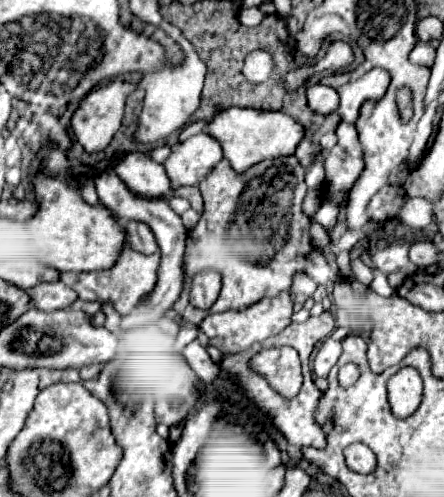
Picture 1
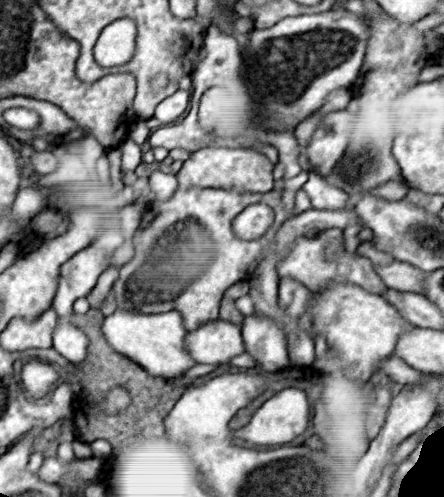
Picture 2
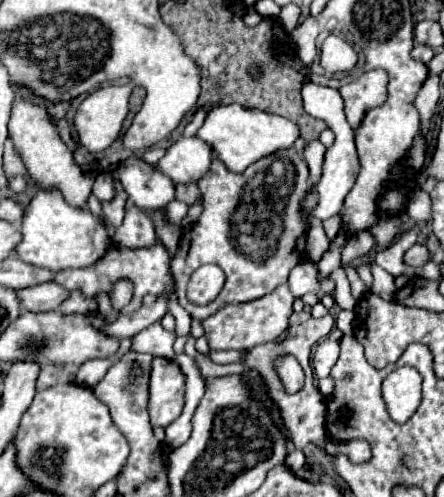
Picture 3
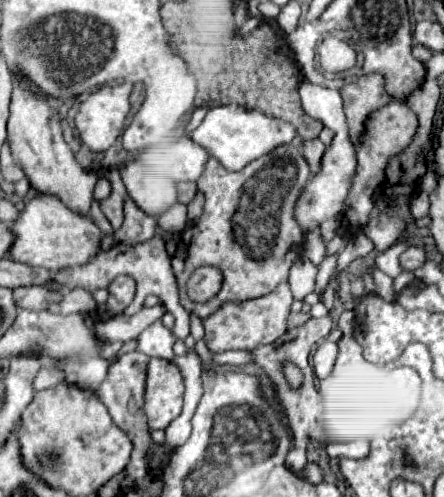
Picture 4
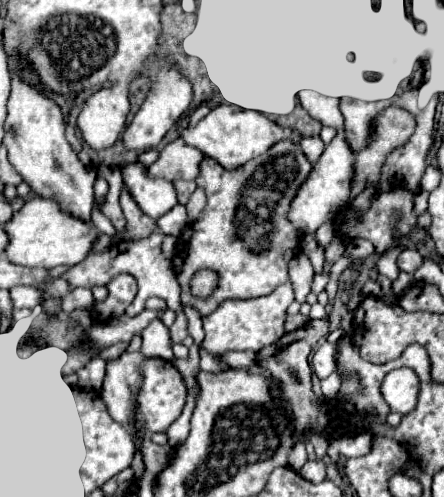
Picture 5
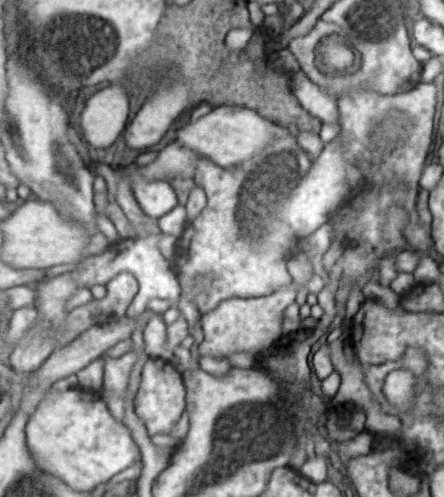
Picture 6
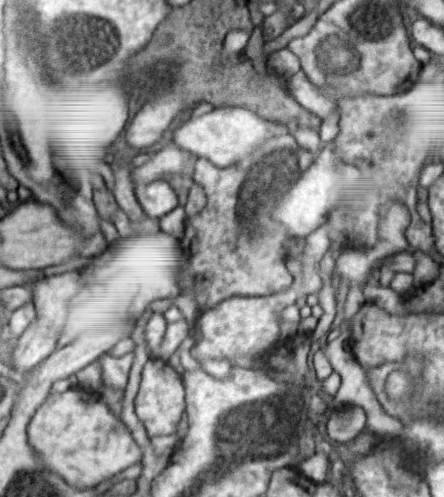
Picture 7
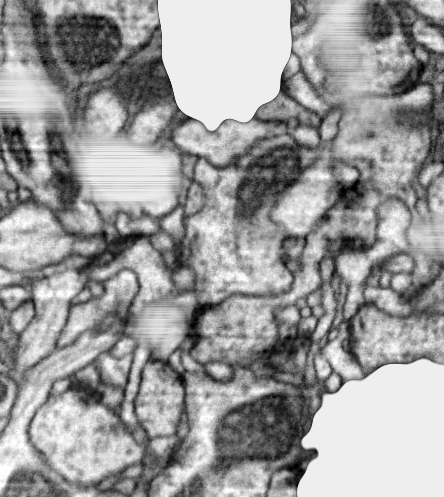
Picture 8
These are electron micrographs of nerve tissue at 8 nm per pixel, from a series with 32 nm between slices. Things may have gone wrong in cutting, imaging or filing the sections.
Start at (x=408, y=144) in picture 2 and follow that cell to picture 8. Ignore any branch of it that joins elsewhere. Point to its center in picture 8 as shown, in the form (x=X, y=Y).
(x=82, y=440)

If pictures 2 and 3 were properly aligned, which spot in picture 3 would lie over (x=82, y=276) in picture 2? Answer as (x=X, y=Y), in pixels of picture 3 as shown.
(x=338, y=166)

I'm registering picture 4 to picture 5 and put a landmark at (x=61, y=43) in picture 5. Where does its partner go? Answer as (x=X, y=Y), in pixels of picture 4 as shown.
(x=61, y=43)

